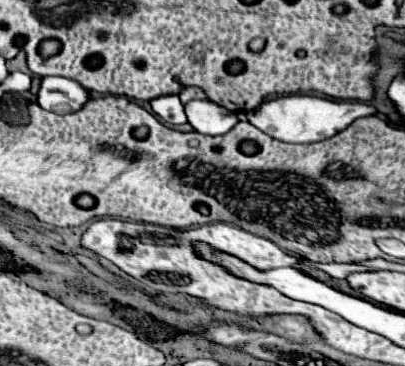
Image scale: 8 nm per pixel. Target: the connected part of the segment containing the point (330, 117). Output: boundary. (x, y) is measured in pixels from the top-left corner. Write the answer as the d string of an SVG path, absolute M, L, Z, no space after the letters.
M288 95L276 97L272 101L262 103L260 107L248 111L248 121L258 127L260 131L268 133L270 137L284 141L284 143L314 143L328 137L334 137L342 129L346 129L354 119L374 115L376 109L368 103L350 103L350 101L332 101L324 97L312 95Z

